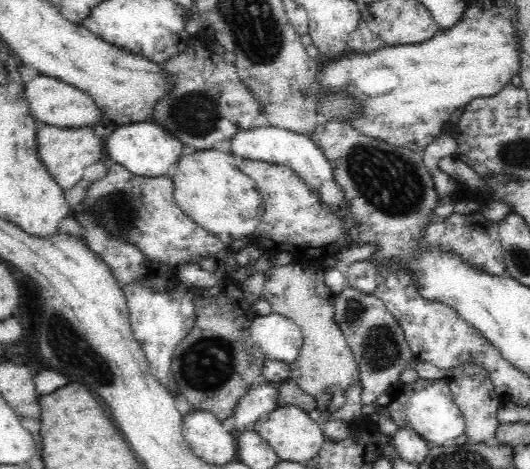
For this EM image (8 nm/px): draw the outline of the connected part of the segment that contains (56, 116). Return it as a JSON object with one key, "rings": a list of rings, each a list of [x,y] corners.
{"rings":[[[38,74],[31,81],[25,83],[23,97],[30,106],[30,113],[38,124],[45,123],[54,127],[96,127],[104,124],[102,111],[96,106],[92,97],[88,96],[77,87],[67,84],[56,77],[48,77],[46,74]]]}

